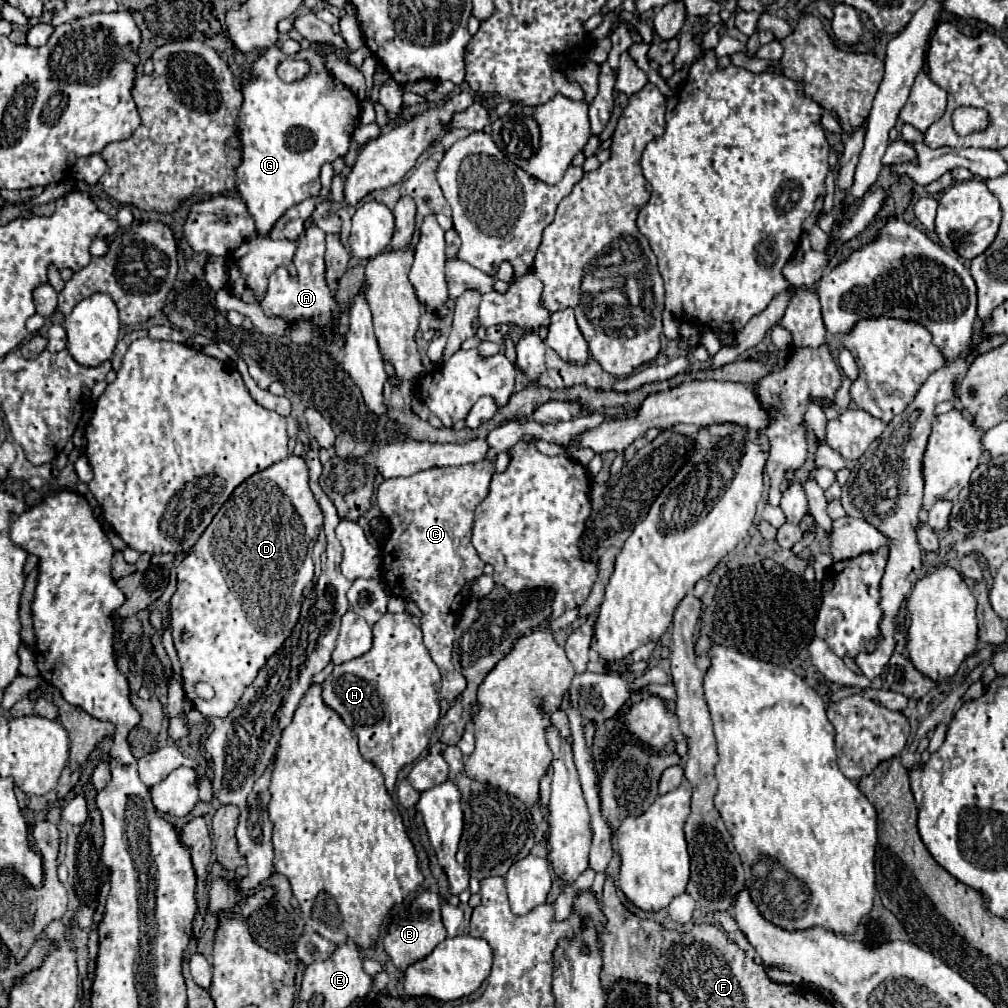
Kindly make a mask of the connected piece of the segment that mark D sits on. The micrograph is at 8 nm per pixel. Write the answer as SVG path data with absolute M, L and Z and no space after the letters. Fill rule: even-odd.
M288 456L276 464L272 464L270 468L250 476L248 480L244 480L228 498L228 502L220 508L220 512L214 516L212 524L206 528L206 532L202 534L202 538L198 540L198 544L188 552L188 556L180 562L178 566L178 590L170 600L170 612L172 612L172 636L174 636L174 646L182 664L182 678L184 678L184 690L186 690L186 698L194 704L194 708L198 712L202 712L206 718L214 718L214 716L228 716L232 712L232 708L238 704L242 692L246 686L252 684L252 680L256 678L258 670L266 664L266 660L284 644L284 640L290 636L294 624L298 622L298 614L300 614L300 604L304 600L304 596L312 590L314 586L314 574L316 574L316 554L320 554L324 550L326 544L320 544L322 538L322 512L312 496L312 490L308 488L308 468L304 458L300 456ZM196 682L208 682L214 688L214 698L212 700L202 700L194 686Z

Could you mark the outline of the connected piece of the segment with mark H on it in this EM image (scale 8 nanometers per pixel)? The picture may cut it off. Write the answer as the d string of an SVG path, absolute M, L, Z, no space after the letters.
M386 612L386 616L382 616L382 620L378 620L372 626L372 634L374 634L374 644L364 656L354 658L346 664L334 666L332 674L322 682L322 688L324 688L322 698L330 708L334 708L342 716L344 724L358 734L362 756L366 760L374 762L382 770L386 788L392 794L398 772L406 764L412 764L422 754L422 750L428 746L430 734L434 732L434 728L438 724L438 718L440 718L440 696L438 696L440 672L422 642L420 626L416 626L410 620L408 612L402 612L402 614Z

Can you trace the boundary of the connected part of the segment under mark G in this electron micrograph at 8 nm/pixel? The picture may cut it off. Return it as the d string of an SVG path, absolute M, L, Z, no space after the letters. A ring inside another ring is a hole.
M278 46L266 48L250 70L242 72L240 82L244 102L236 128L242 162L236 168L236 186L256 222L258 236L266 236L288 208L320 192L320 168L348 154L350 138L360 118L360 100L330 74L324 54L314 48L296 52L294 58L310 60L312 72L292 84L282 82L276 74L278 64L286 58L290 56Z

